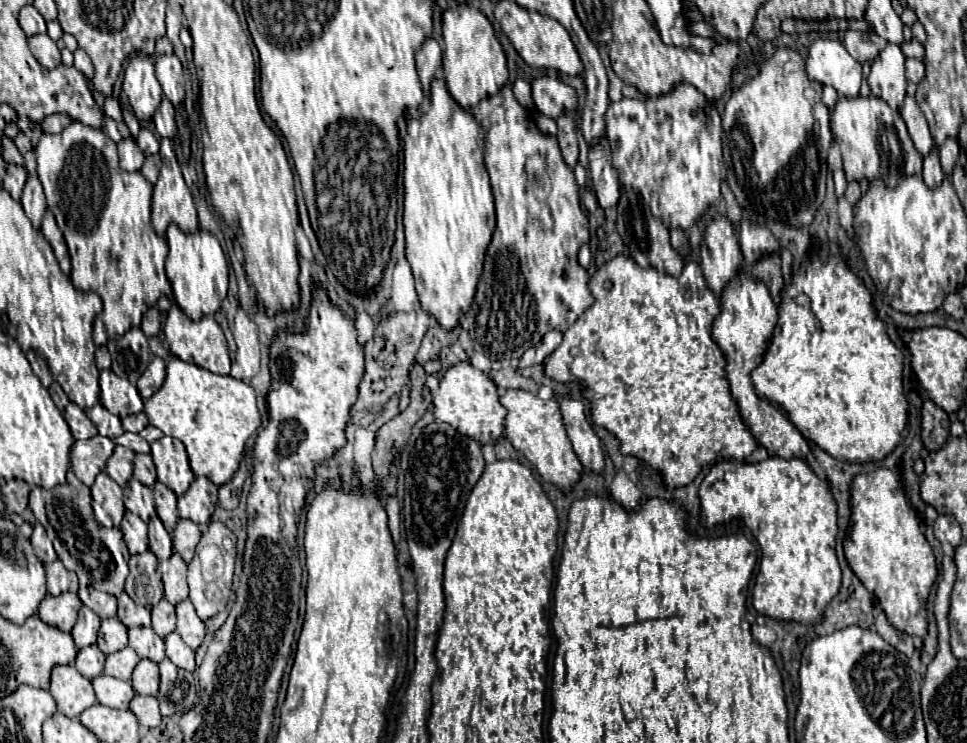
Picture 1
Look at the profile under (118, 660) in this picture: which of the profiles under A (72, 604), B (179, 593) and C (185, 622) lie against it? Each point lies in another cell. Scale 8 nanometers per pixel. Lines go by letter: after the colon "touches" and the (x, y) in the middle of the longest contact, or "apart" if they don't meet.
A: apart
B: apart
C: apart

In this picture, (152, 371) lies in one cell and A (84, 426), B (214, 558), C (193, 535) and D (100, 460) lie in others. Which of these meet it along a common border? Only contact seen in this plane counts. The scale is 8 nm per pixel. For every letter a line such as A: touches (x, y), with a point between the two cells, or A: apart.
A: apart
B: apart
C: apart
D: apart

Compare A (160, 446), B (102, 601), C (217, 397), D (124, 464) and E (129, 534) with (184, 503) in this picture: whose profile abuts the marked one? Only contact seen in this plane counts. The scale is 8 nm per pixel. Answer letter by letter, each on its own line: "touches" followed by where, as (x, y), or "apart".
A: touches (188, 488)
B: apart
C: touches (208, 479)
D: apart
E: apart

